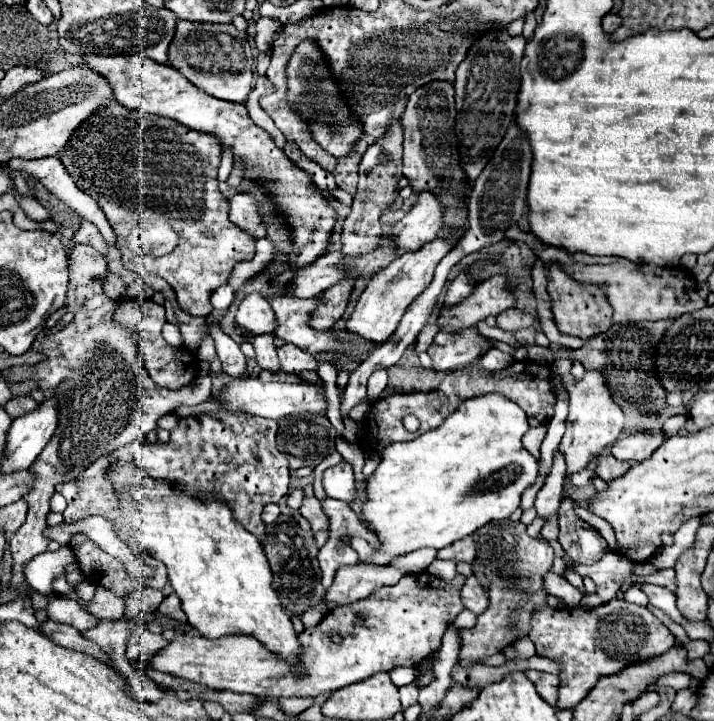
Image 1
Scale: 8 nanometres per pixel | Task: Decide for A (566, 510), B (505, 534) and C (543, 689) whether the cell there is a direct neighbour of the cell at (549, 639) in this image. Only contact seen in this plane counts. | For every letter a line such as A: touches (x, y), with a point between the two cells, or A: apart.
A: apart
B: touches (532, 616)
C: touches (557, 690)

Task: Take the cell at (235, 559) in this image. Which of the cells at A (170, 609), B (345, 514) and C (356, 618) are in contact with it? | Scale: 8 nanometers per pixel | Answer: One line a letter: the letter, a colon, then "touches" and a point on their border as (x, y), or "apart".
A: touches (180, 605)
B: apart
C: touches (254, 639)

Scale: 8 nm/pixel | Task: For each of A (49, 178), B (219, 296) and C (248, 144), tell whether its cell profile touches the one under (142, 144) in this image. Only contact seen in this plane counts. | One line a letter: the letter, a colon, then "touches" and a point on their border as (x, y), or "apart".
A: touches (89, 196)
B: touches (213, 292)
C: touches (171, 119)

